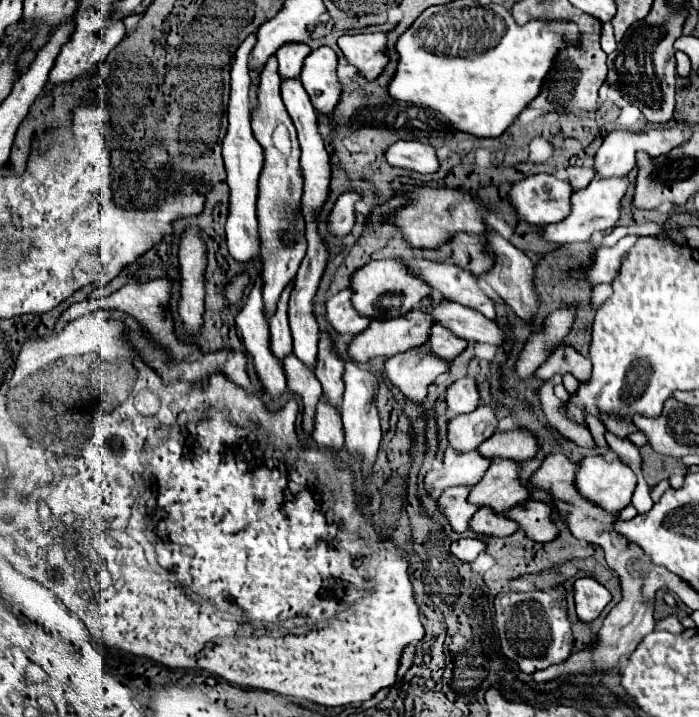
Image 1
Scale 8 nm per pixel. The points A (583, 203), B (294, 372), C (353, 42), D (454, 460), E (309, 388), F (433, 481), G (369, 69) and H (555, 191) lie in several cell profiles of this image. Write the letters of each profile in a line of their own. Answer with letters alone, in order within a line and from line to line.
A
B E
C G
D F
H

